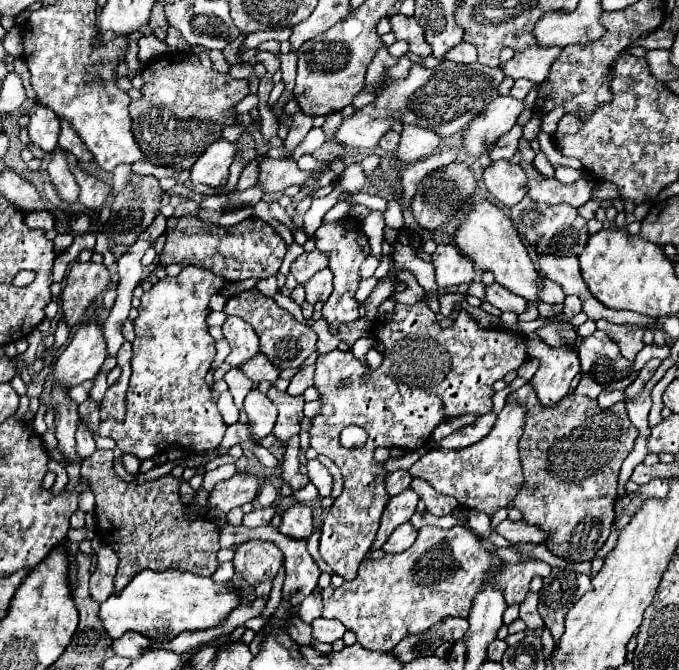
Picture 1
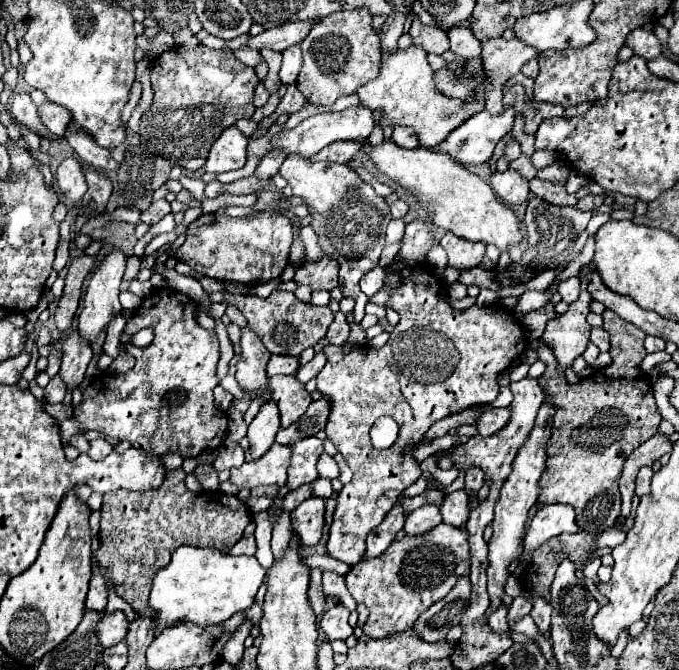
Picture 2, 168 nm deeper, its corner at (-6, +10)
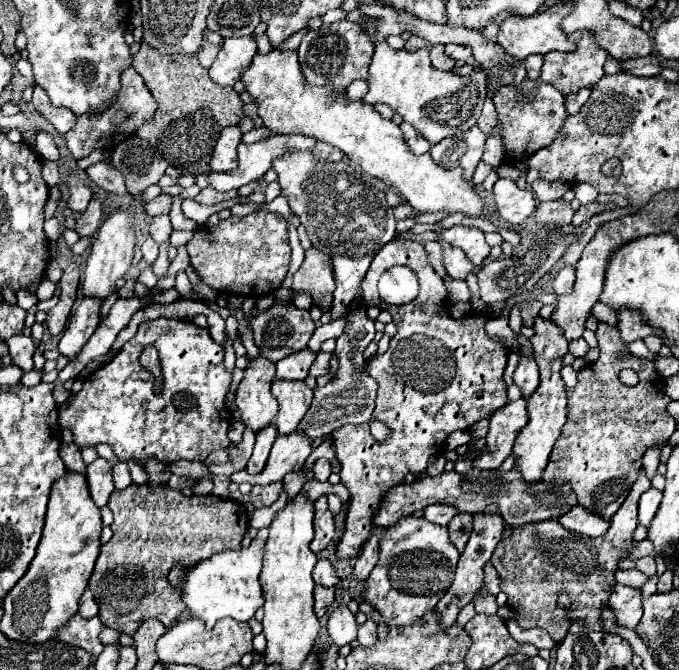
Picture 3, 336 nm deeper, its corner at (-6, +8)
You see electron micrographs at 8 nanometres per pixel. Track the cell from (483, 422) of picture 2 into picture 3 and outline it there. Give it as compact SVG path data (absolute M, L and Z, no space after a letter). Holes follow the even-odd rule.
M511 401L507 407L491 415L487 441L487 454L473 461L473 467L481 470L499 469L499 465L513 453L519 431L527 425L527 401Z

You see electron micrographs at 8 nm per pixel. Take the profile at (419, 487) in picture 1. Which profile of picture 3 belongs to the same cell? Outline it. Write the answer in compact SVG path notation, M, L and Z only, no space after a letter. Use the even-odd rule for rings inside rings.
M467 513L455 515L455 519L447 525L447 529L449 529L451 543L457 547L457 551L463 551L467 539L471 535L471 515L467 515Z

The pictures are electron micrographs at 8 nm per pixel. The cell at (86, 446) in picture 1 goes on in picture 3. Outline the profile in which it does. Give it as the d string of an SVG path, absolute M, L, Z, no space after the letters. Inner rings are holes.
M99 457L95 463L87 467L87 481L89 481L89 491L91 491L95 505L105 507L115 487L113 487L111 467L103 457Z

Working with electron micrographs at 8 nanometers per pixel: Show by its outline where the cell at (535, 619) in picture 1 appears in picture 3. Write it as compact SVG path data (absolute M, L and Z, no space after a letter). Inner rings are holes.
M510 619L507 623L509 633L517 639L519 643L533 643L537 649L555 649L557 643L549 637L547 631L543 629L529 629L529 631L523 631L516 621L516 619Z

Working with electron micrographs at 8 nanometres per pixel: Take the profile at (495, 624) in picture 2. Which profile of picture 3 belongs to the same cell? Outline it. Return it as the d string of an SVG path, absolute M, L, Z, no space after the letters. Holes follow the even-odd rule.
M477 593L471 599L471 603L475 605L477 613L485 613L485 615L495 615L497 613L497 603L495 603L493 595L481 595L481 593Z

